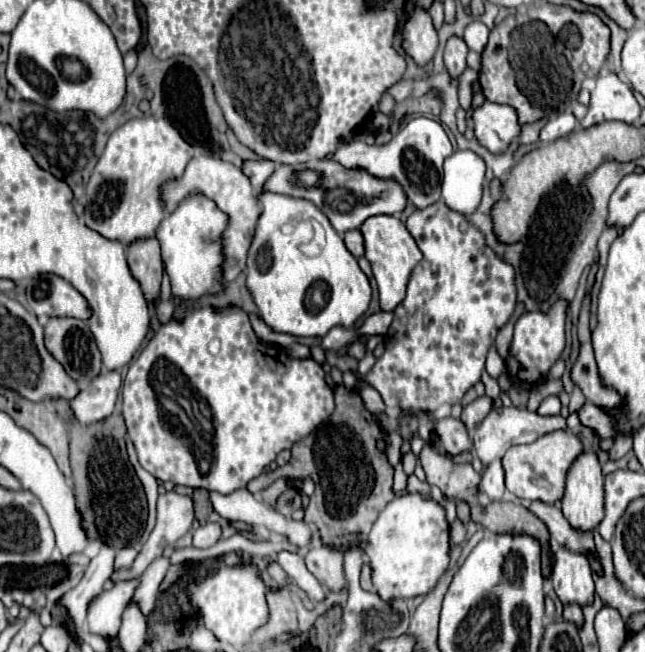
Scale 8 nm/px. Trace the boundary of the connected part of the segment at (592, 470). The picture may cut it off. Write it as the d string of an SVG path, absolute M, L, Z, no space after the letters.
M592 446L584 448L572 462L566 474L566 492L560 504L566 520L578 530L592 530L604 518L604 476L602 476L602 464Z

